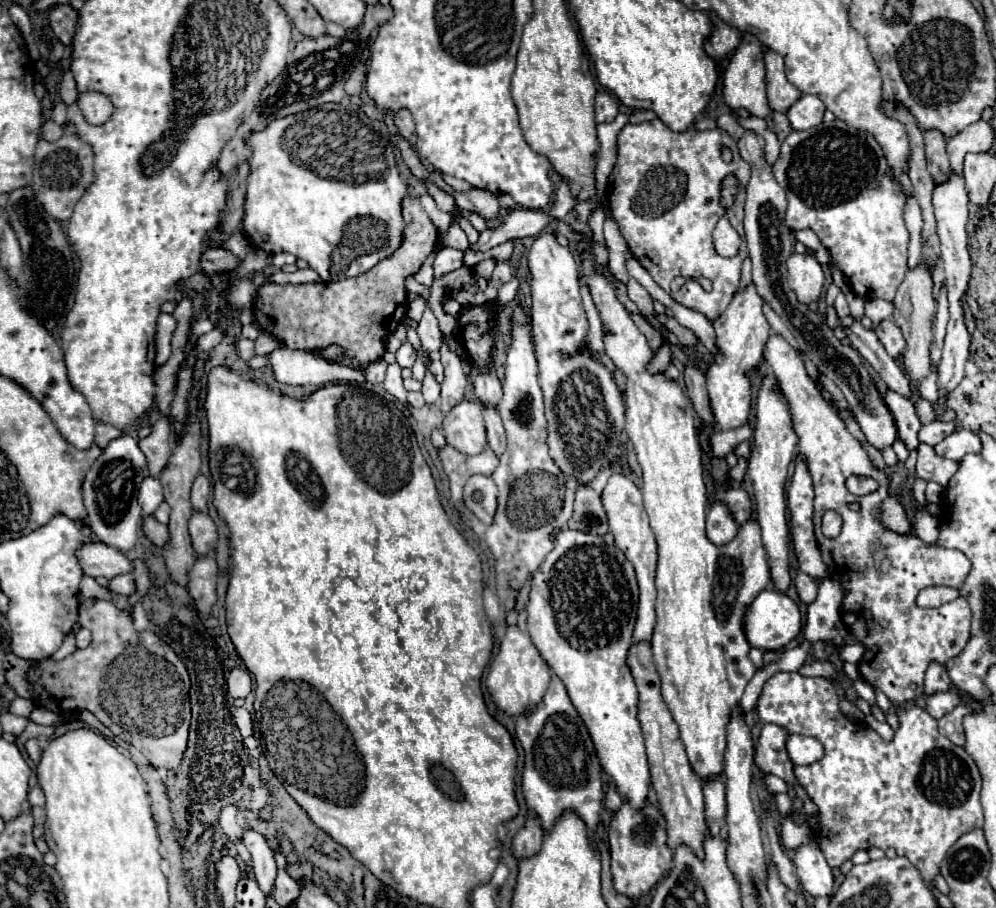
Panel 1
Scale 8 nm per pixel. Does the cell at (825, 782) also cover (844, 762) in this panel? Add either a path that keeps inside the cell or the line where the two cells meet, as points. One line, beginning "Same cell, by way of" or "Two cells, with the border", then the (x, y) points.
Same cell, by way of (842, 765)

